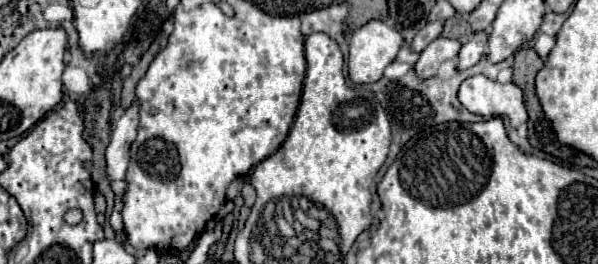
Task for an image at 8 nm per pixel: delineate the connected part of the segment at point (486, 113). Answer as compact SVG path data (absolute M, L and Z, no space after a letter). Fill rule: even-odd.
M505 69L495 80L486 78L484 74L466 78L460 84L458 98L472 114L484 118L504 116L514 128L518 128L528 120L528 112L520 86L511 80L512 74L512 70Z

